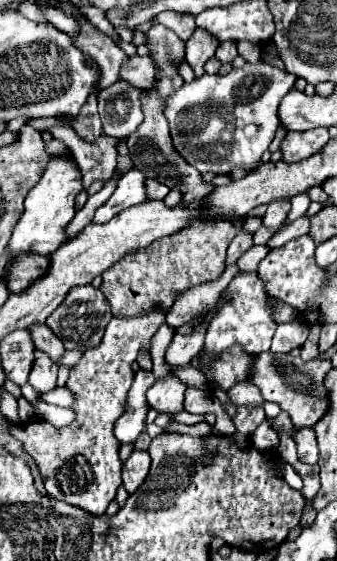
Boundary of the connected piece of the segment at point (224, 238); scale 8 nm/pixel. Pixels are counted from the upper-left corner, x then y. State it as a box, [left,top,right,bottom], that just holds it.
[101,222,239,318]

